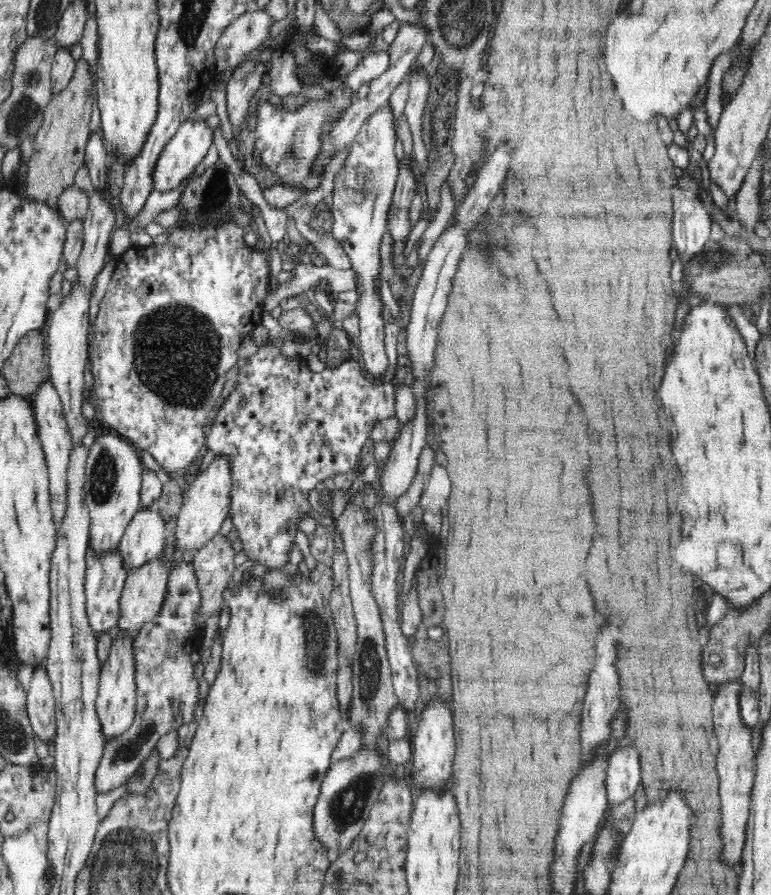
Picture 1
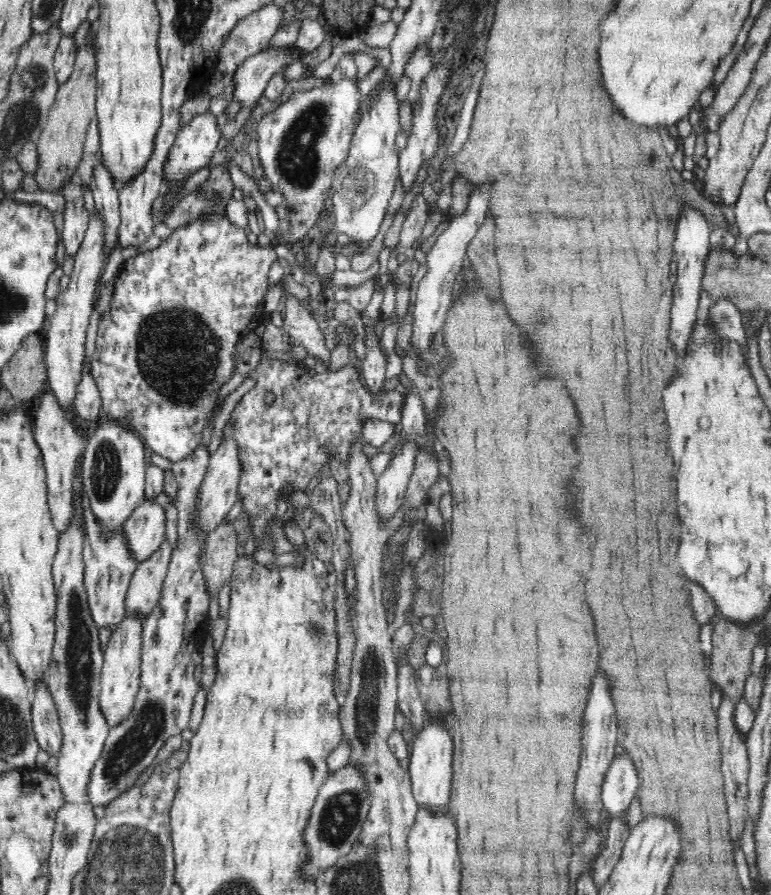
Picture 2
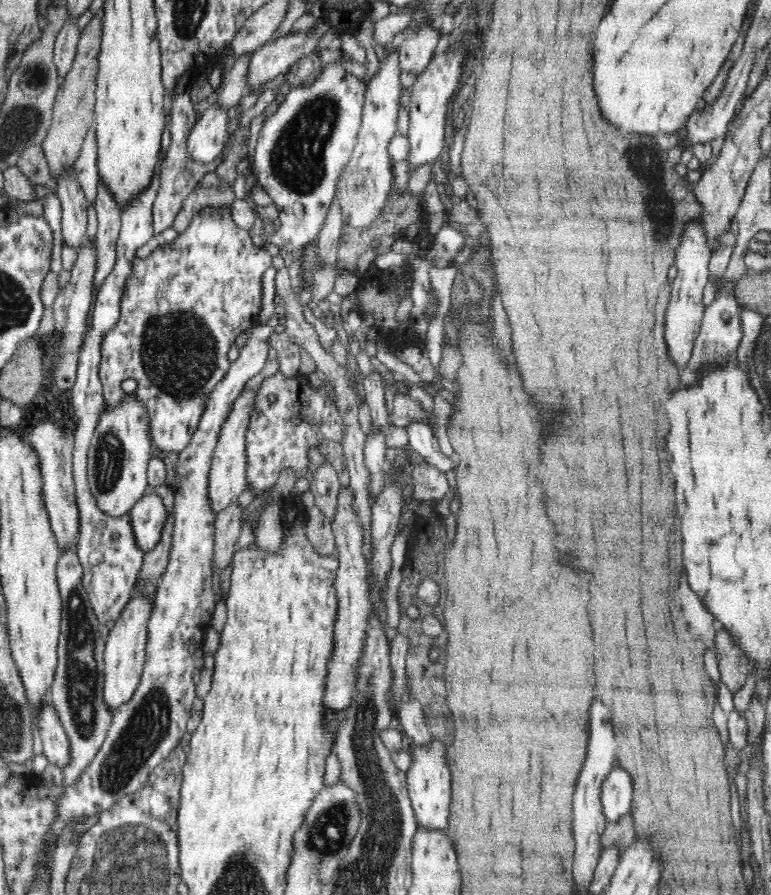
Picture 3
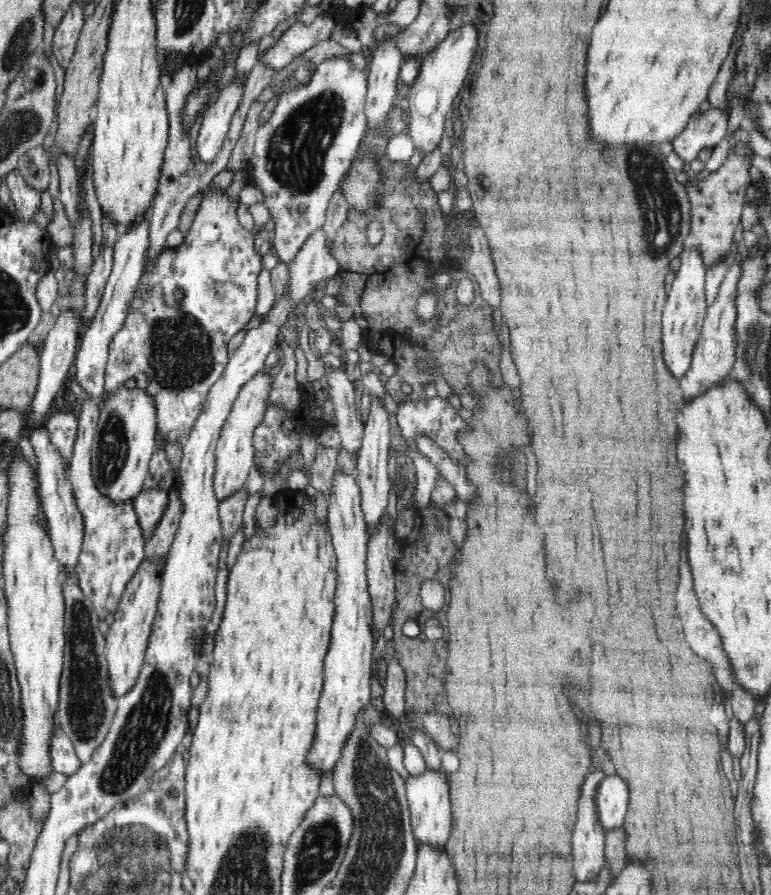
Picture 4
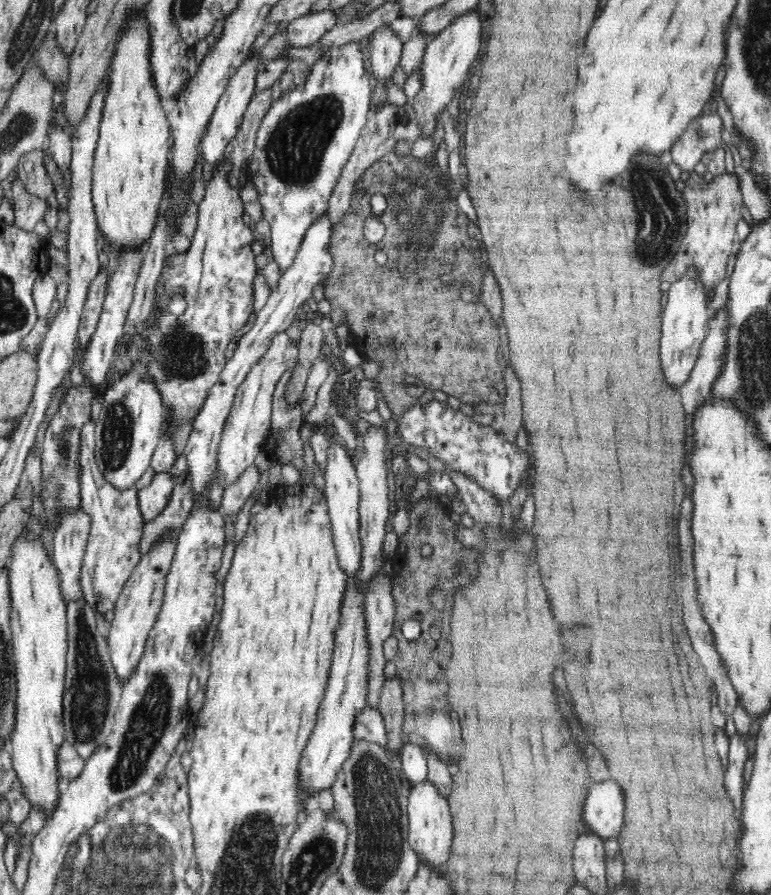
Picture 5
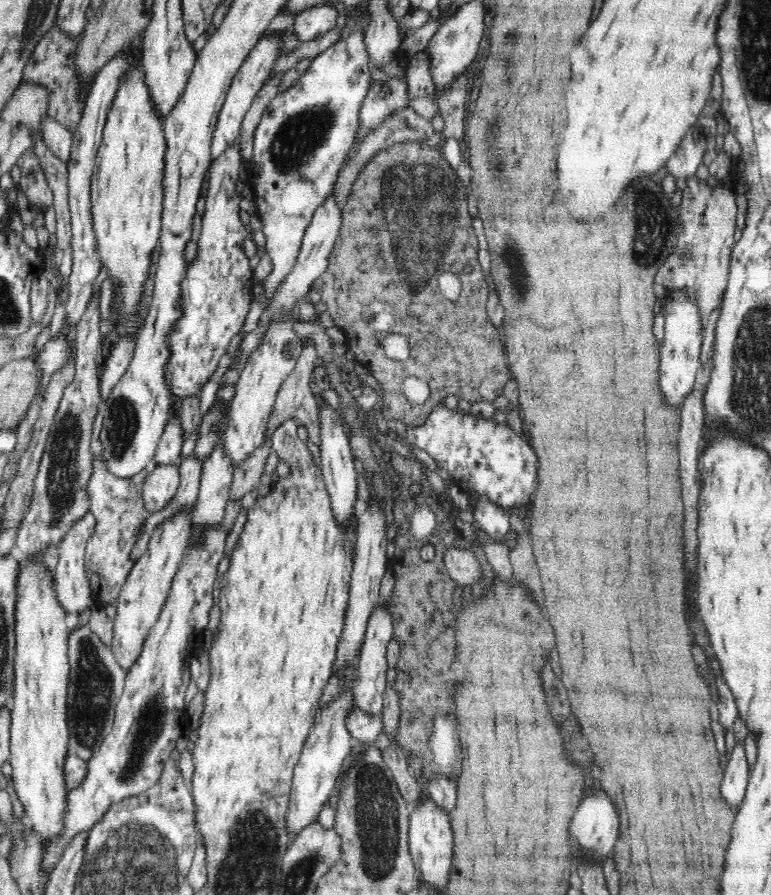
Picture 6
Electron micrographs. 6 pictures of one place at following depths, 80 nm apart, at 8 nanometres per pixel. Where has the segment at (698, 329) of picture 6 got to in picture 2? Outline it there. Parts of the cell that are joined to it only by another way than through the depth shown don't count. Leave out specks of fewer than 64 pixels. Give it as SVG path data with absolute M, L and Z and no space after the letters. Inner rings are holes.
M692 206L682 208L676 223L675 239L673 242L674 269L677 272L677 280L673 284L672 306L670 312L670 324L668 338L676 349L678 356L684 356L688 348L689 338L692 334L698 312L698 298L702 293L702 281L704 276L705 262L710 256L711 246L709 243L712 226L699 210Z

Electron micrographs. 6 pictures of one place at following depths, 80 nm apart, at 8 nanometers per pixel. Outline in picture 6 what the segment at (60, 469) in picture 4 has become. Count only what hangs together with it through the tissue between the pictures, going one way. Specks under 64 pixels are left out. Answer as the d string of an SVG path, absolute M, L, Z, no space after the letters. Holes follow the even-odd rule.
M88 511L82 518L72 524L66 534L62 535L60 546L58 546L60 558L58 558L56 572L53 576L55 580L54 589L56 589L56 598L58 598L60 605L62 605L66 613L70 612L70 614L77 614L77 616L81 612L84 612L88 606L95 603L86 572L87 556L85 550L88 540L91 540L95 524L95 516Z

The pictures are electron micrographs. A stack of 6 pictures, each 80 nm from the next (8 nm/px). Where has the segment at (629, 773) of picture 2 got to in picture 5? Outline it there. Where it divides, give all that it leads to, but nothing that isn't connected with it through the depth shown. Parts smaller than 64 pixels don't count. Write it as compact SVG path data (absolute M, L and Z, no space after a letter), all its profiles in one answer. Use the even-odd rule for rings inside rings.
M609 778L590 782L582 806L583 829L598 835L602 841L618 837L624 820L624 794L622 787Z

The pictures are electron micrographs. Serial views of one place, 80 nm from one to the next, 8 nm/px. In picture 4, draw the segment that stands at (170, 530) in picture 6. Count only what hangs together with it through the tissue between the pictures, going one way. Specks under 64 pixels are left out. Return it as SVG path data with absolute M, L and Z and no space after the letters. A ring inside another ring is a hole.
M144 560L136 574L128 582L124 594L120 596L118 608L114 614L114 622L105 634L106 660L110 680L110 689L118 698L130 692L137 684L136 678L142 670L144 656L150 638L151 626L157 611L157 602L161 589L161 576L164 572L165 560Z

